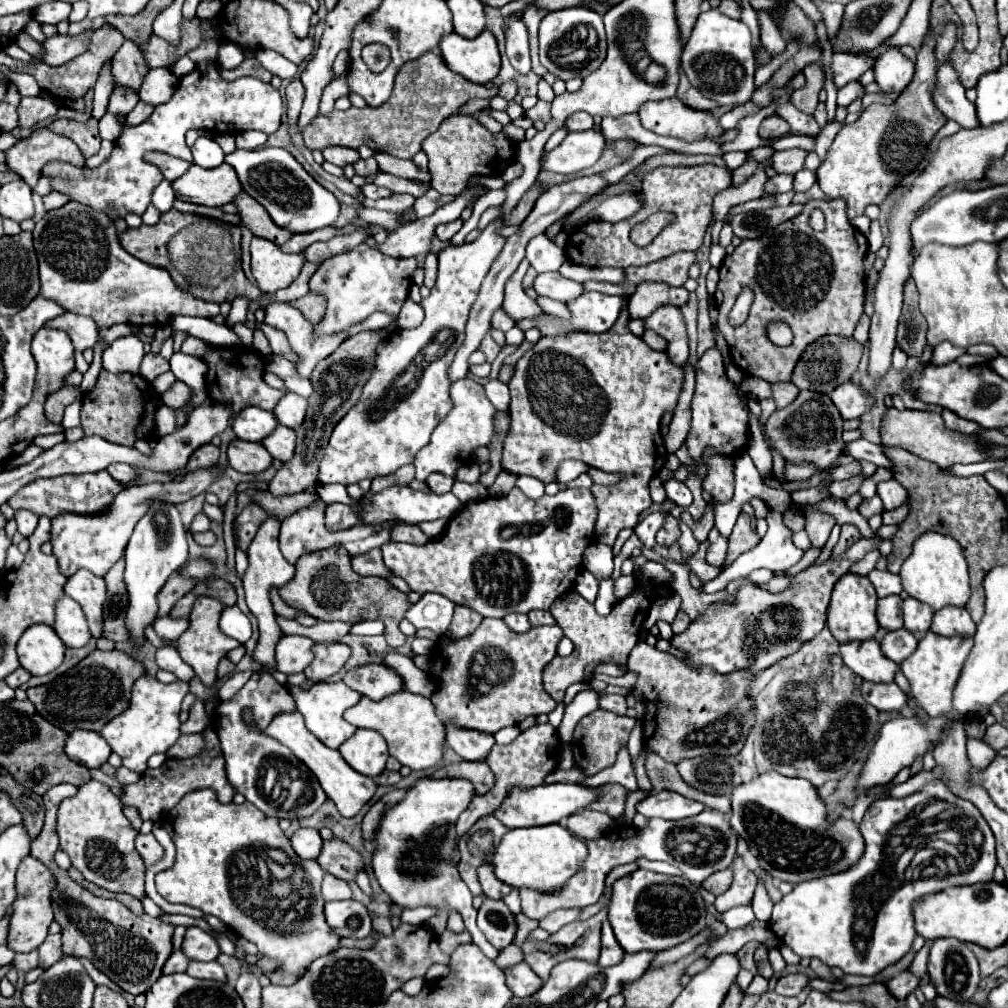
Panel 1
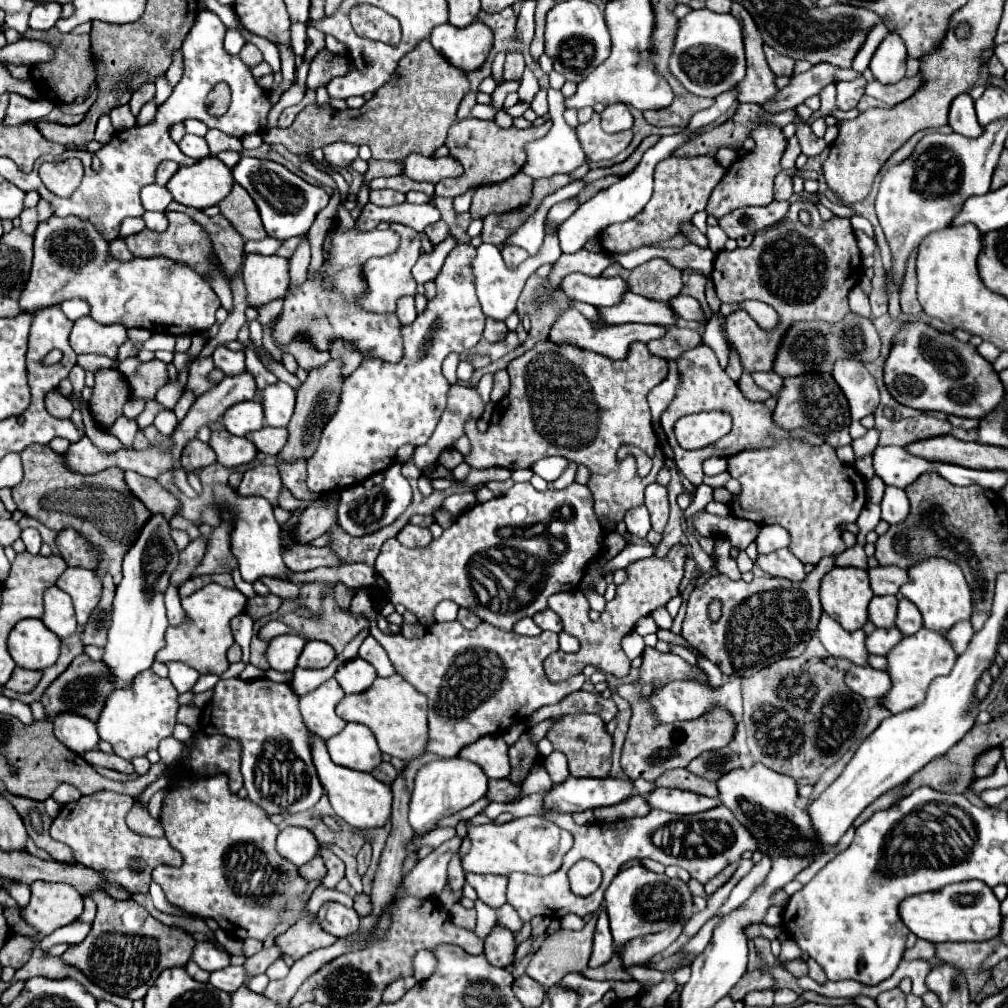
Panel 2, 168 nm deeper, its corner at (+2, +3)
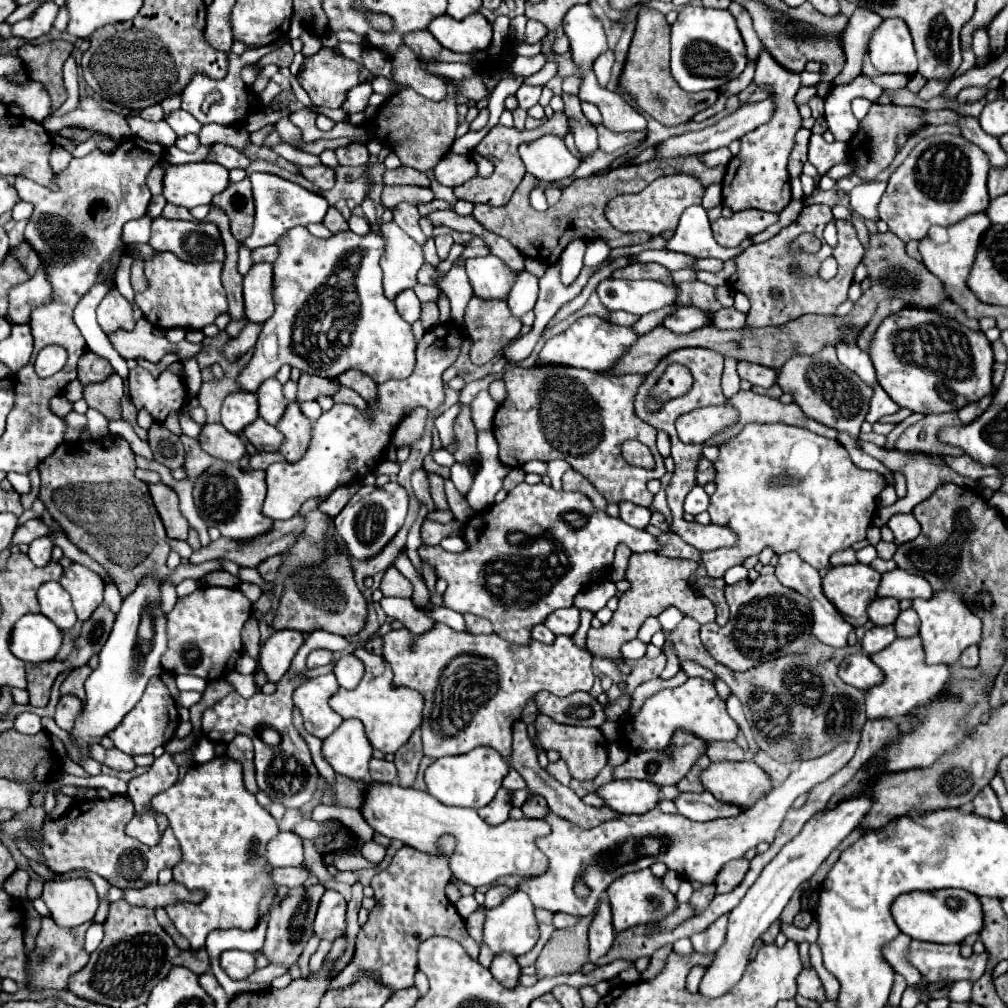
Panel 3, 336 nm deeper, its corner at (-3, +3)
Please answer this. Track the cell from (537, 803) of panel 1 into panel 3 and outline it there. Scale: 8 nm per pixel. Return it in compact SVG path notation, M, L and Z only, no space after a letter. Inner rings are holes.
M610 781L598 787L596 795L618 813L646 813L660 799L658 787L650 781Z

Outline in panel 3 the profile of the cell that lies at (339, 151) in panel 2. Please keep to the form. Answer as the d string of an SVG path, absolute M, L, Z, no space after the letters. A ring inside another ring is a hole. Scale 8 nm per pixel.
M350 143L348 147L336 149L336 157L340 165L366 165L368 163L368 149L364 143Z

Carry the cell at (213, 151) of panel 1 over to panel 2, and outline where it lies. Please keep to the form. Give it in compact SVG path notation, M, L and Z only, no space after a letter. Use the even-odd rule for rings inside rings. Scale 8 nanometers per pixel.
M185 135L181 141L179 141L179 147L185 155L189 157L195 157L195 159L203 159L209 153L209 147L207 147L207 141L203 137L197 137L197 135Z

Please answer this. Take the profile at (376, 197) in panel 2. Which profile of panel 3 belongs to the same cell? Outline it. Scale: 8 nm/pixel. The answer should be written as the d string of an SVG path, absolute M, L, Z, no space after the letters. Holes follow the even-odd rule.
M404 203L404 205L396 205L396 209L390 209L390 211L392 211L392 215L394 215L394 221L396 221L412 239L416 239L420 245L426 243L426 237L424 237L424 233L420 231L420 225L418 225L420 213L418 213L416 205Z

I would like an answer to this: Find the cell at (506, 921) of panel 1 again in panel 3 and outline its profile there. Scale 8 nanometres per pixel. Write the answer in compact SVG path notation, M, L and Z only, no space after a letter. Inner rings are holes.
M500 953L500 957L492 959L490 965L490 973L506 987L518 985L518 977L520 977L520 965L516 961L516 957L512 957L512 953Z

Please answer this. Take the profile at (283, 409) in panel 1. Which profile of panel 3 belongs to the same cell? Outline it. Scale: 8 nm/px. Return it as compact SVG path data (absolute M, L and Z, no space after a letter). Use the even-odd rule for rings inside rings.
M268 379L260 385L260 389L256 391L258 395L258 405L260 405L260 417L270 423L276 425L280 421L280 417L284 415L284 405L286 397L282 393L282 383L278 379Z

